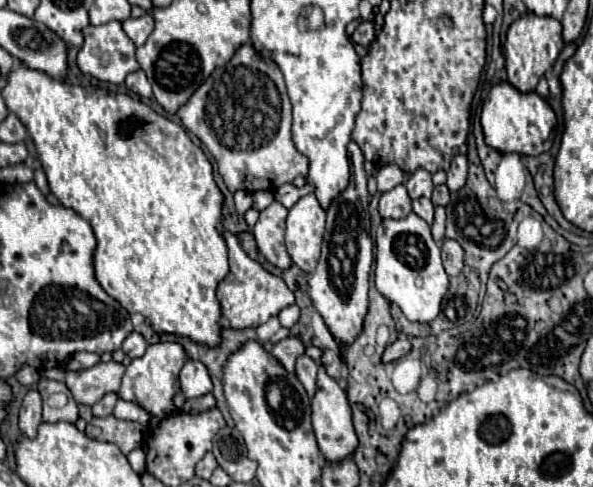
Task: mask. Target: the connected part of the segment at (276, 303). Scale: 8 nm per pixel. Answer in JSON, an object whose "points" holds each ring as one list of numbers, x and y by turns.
{"points":[[227,229,221,231,227,249,229,249,229,275,219,281,217,285,217,299,221,303,221,315,229,321,229,325,237,331,247,329,247,327,257,327,261,323,265,323,267,319,275,317,281,309,289,307,295,303,295,295,293,291,289,291,289,287,285,285,285,281,277,275,271,275,269,271,263,269,263,265,259,265,257,261,253,261,239,245,237,237,233,233,229,233]]}

